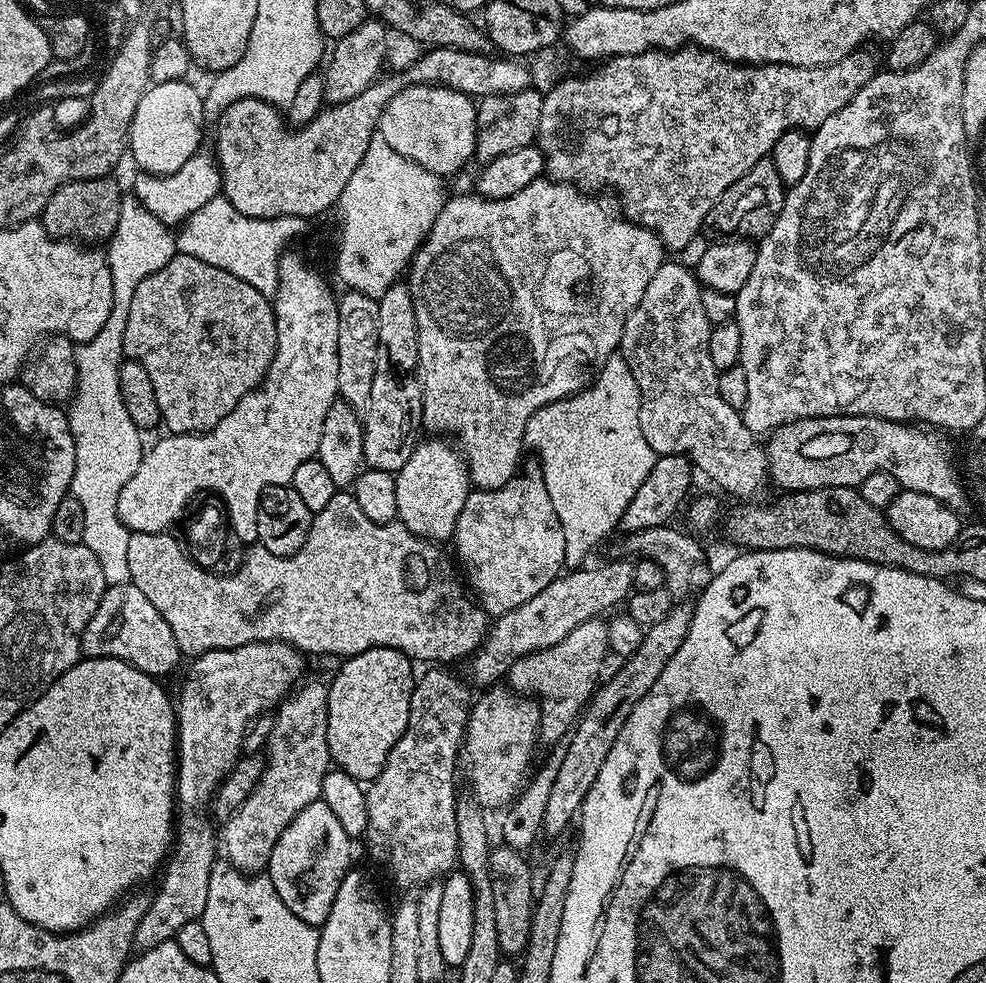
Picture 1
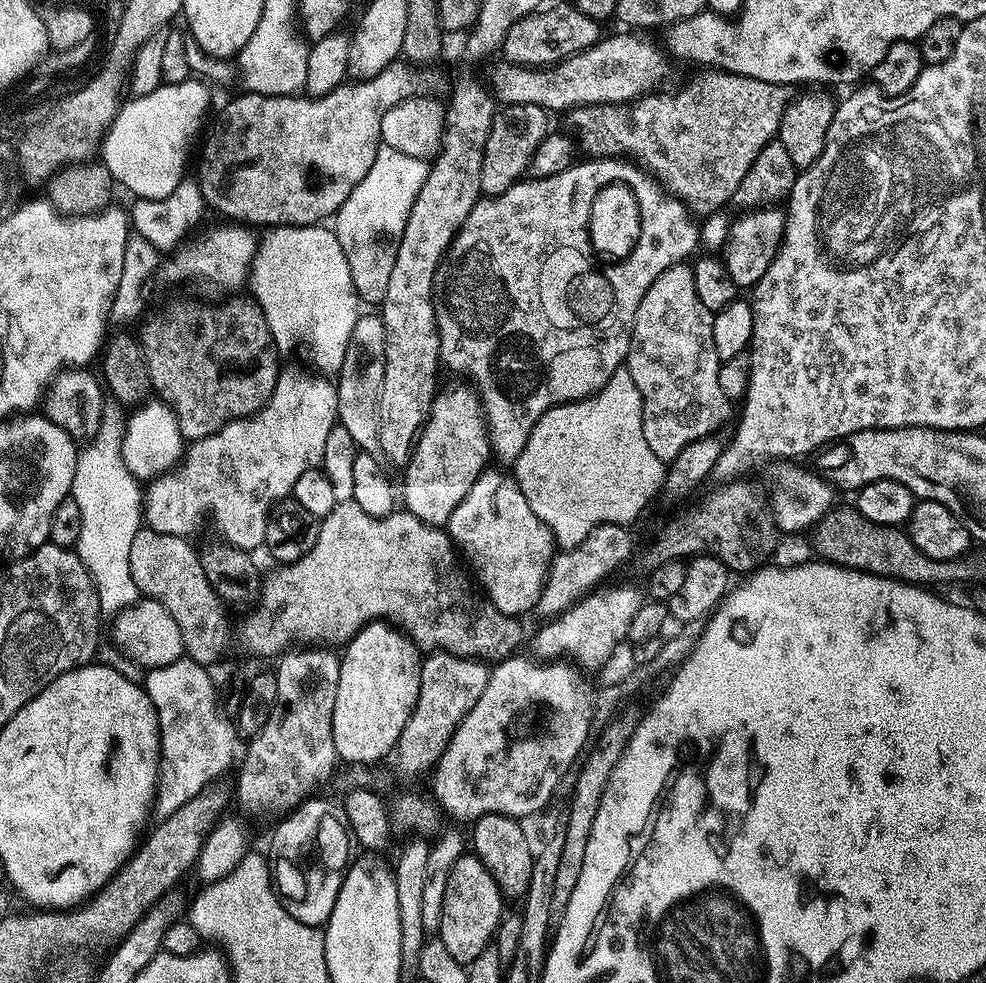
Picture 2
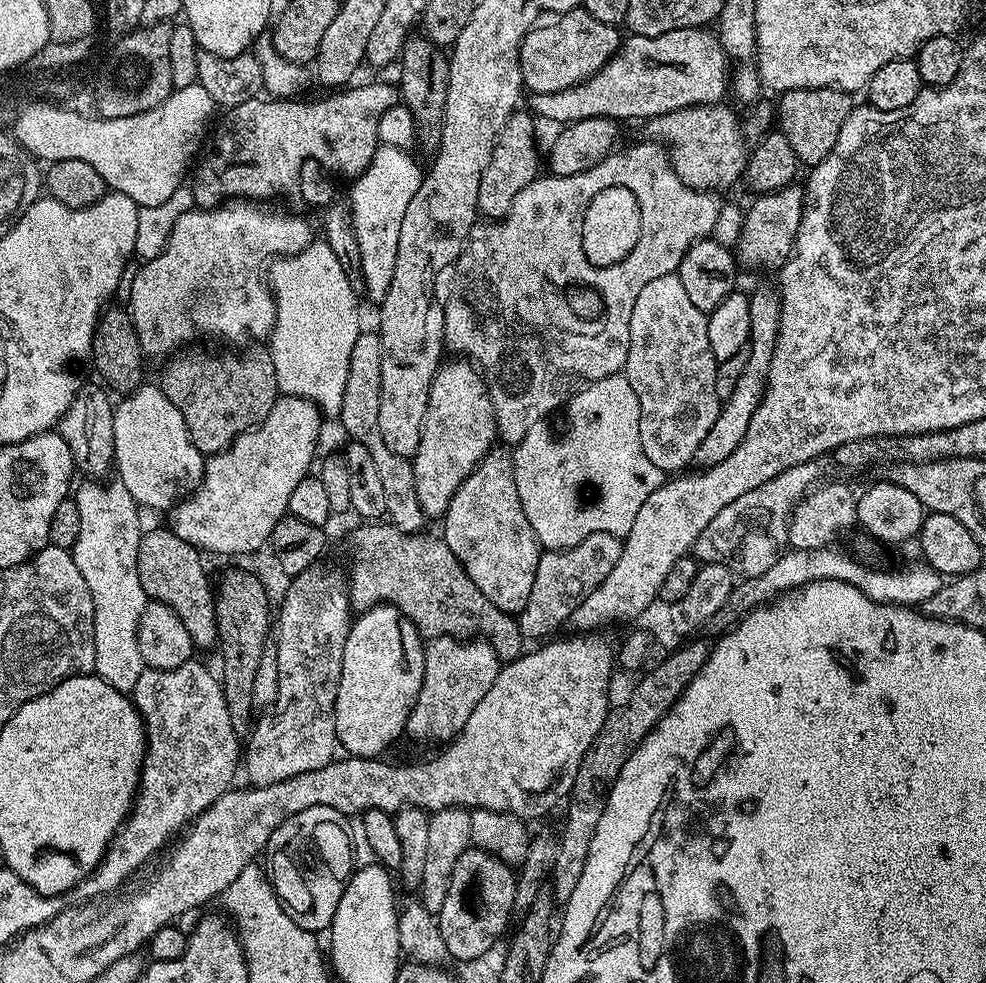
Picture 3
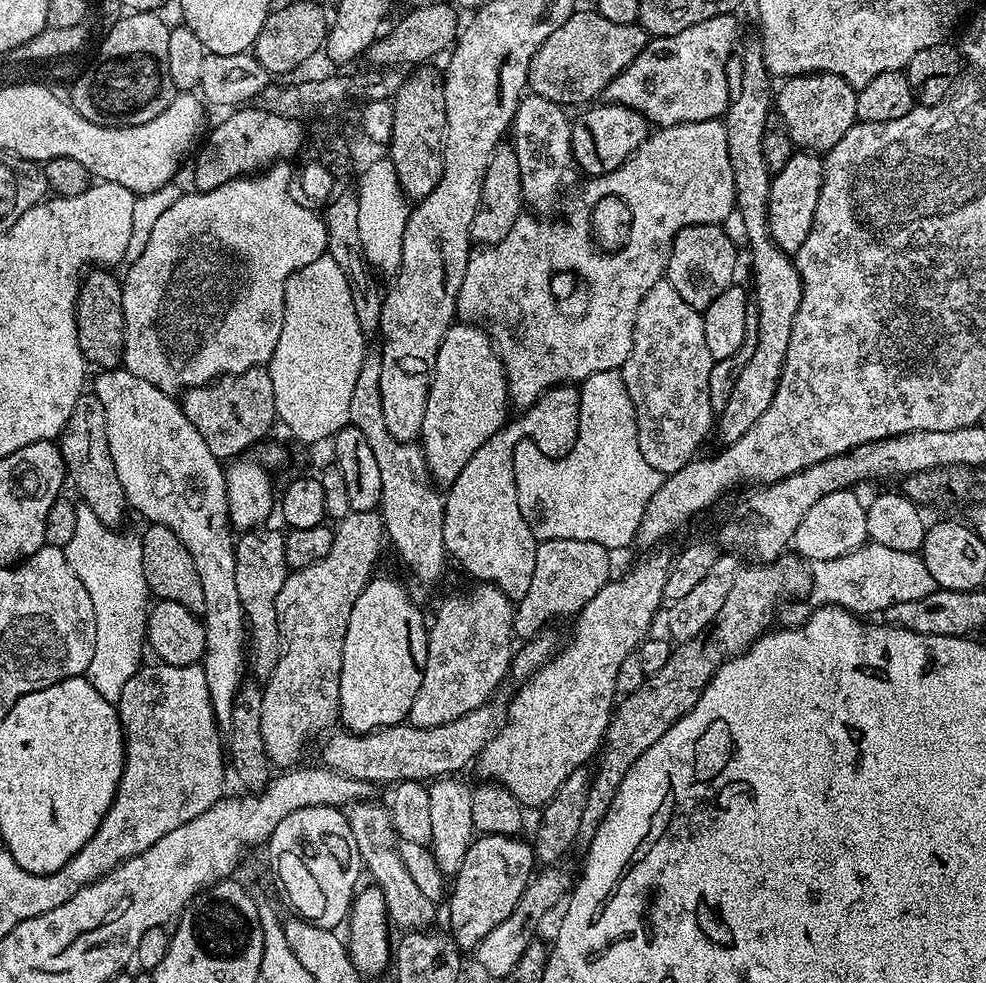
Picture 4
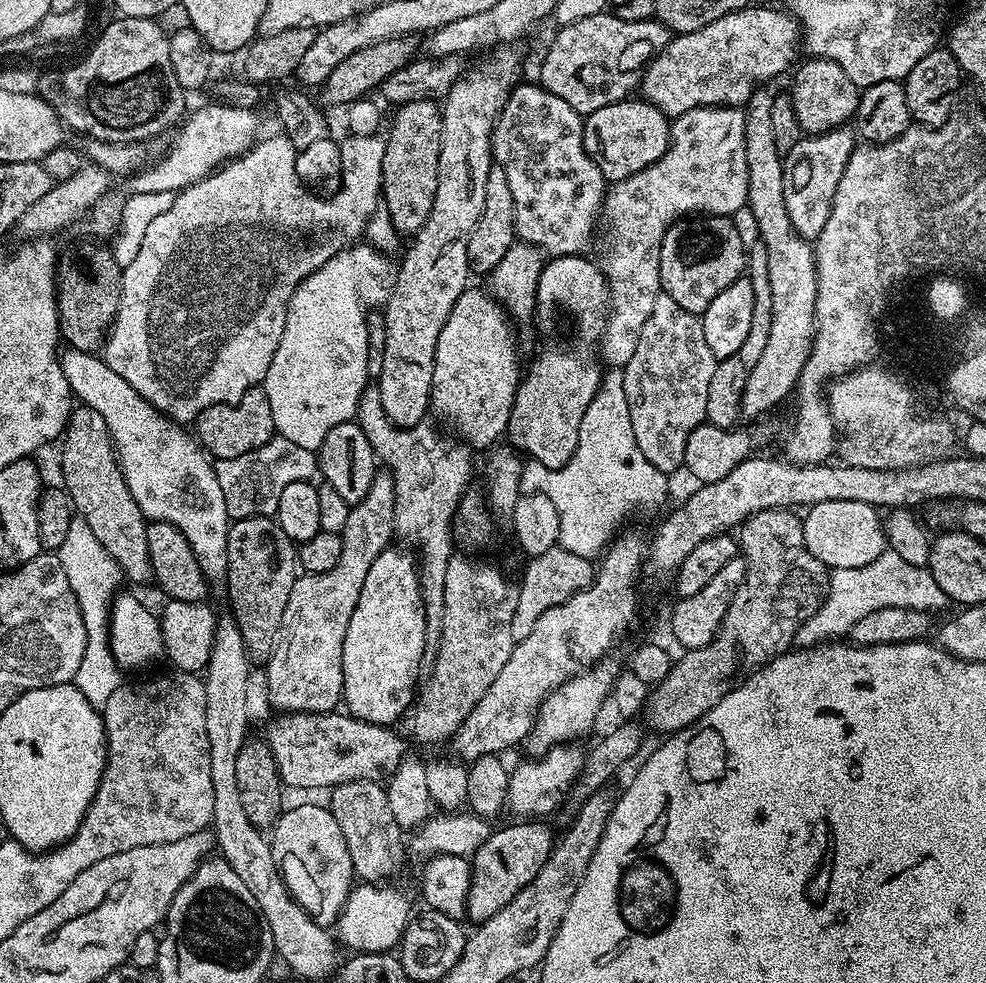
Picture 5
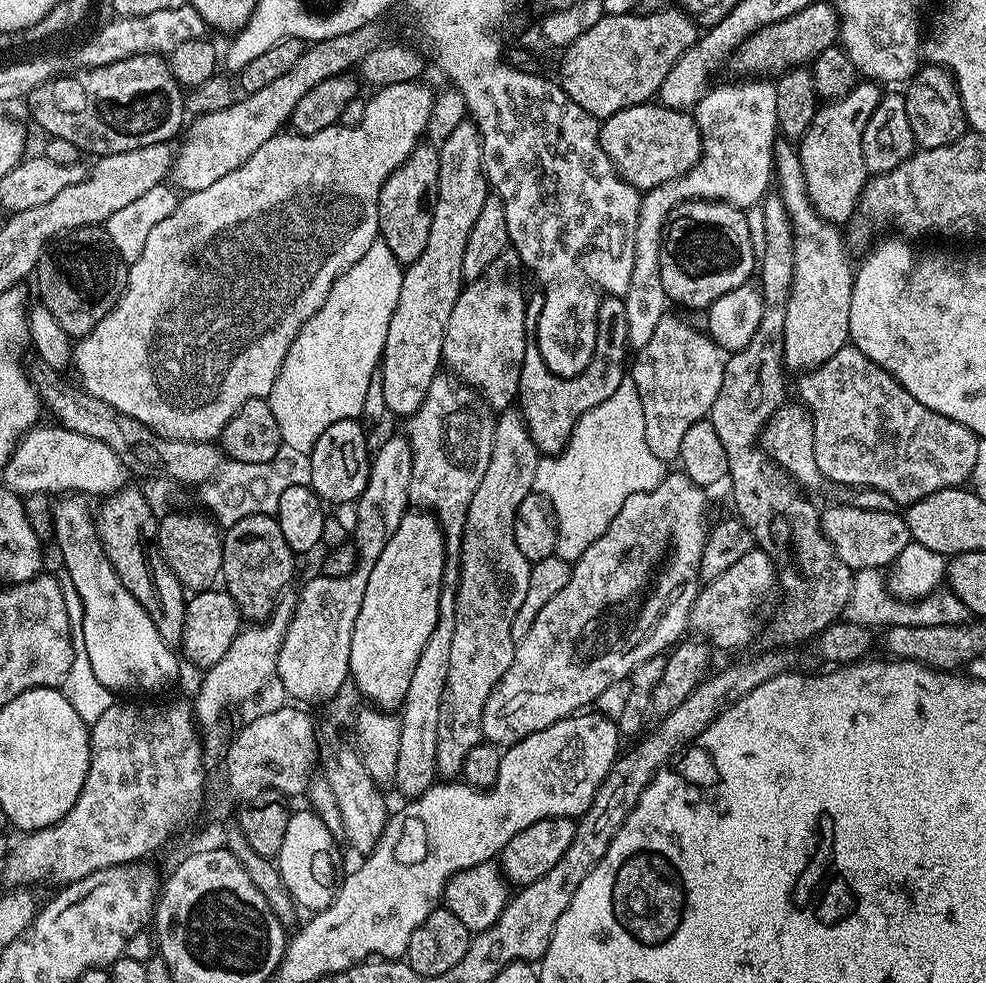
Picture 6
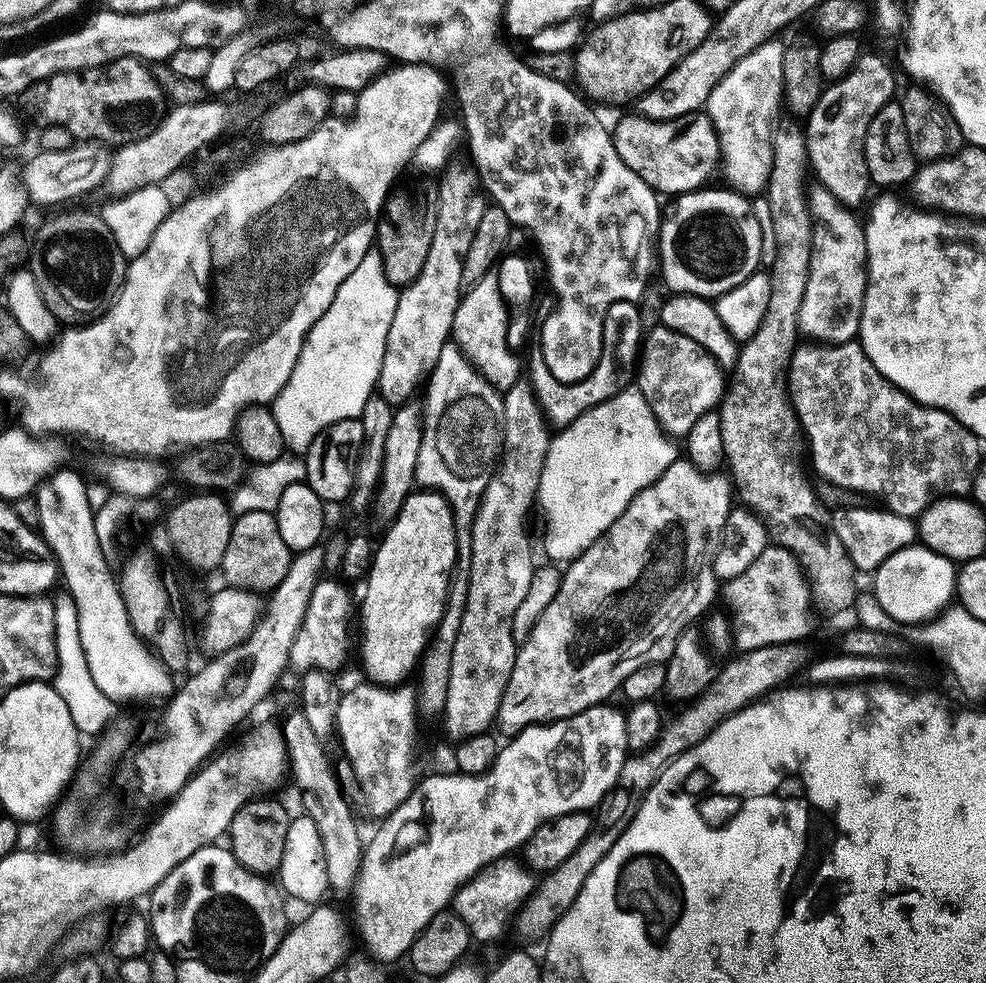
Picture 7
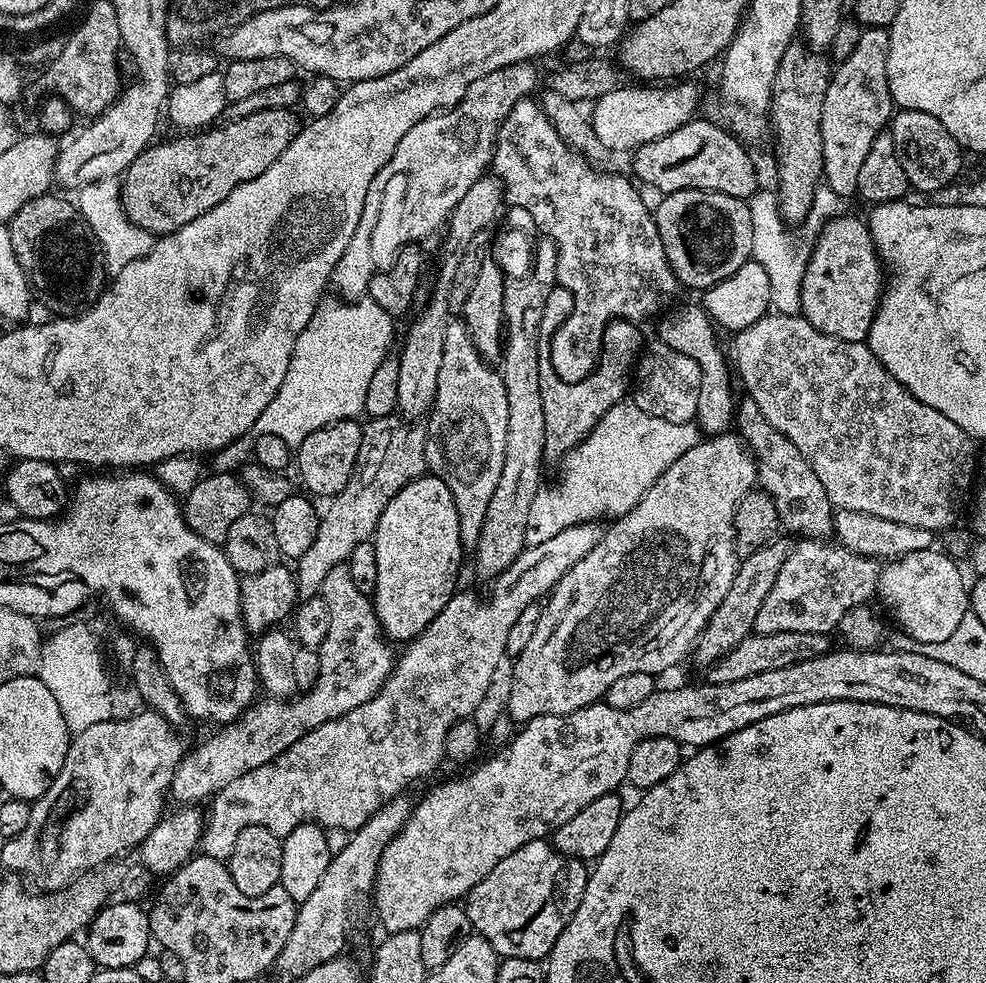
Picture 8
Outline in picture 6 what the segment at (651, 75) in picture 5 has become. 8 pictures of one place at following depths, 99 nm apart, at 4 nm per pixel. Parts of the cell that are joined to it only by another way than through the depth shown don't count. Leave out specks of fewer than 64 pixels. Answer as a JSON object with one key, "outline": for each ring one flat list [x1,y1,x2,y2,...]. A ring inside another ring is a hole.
{"outline":[[814,2,806,6,806,10,798,10,798,14,790,14,777,24,758,30,730,57,730,65,744,78,764,78,774,72,781,74,789,69,811,65,816,56,822,54,827,47,837,43,840,34,840,15,831,3]]}

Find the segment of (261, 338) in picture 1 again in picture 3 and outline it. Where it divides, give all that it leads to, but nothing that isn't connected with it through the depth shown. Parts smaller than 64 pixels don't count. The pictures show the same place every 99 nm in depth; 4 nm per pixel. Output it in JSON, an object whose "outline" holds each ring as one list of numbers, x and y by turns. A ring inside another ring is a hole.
{"outline":[[248,346,245,352,235,356,228,352,225,356,184,356,181,360,172,358,160,372,158,387,164,391,166,398,178,406,178,414,182,414,182,422,186,422,186,430,198,451,205,454,215,454,224,451,243,432,249,432,257,424,261,424,270,414,274,402,278,399,280,387,274,374,272,353,264,346]]}

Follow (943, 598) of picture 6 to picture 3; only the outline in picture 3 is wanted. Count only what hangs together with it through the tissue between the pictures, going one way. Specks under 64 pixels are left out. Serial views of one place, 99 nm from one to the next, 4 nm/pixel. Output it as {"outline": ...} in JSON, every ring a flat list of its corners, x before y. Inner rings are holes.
{"outline":[[836,546,815,548,814,550,792,548,780,555,778,562,774,562,774,566,770,566,770,570,766,570,766,574,753,576,743,581,744,600,748,606,756,606,767,601,773,594,780,594,794,588,803,588,805,584,815,580,846,582,850,586,862,590,871,600,877,600,879,604,902,604,905,606,924,605,926,598,938,594,940,587,946,583,945,577,923,562,912,564,909,568,867,568,866,565,859,564,854,557,839,552]]}

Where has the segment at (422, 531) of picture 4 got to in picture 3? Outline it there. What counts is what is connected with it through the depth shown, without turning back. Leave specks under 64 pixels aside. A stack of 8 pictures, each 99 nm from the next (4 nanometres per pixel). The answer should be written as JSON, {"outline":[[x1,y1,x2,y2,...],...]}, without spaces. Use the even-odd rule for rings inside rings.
{"outline":[[361,331,359,338,354,342,354,350,350,350,350,362,354,366,346,378,346,390,343,394,338,423,352,435,351,439,355,443,366,446,366,450,370,450,370,455,374,457,374,463,378,474,382,477,382,487,386,493,387,519,403,532,420,532,423,524,426,523,426,517,418,502,418,490,414,490,414,470,411,459,394,454,394,450,390,450,386,442,382,442,382,430,378,430,378,402,382,394,382,378,375,367,364,368,367,364,379,366,382,362,380,337,375,331]]}

